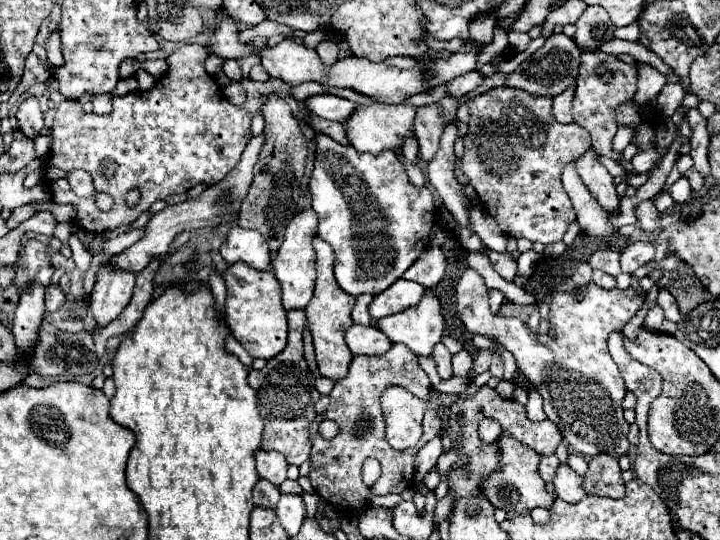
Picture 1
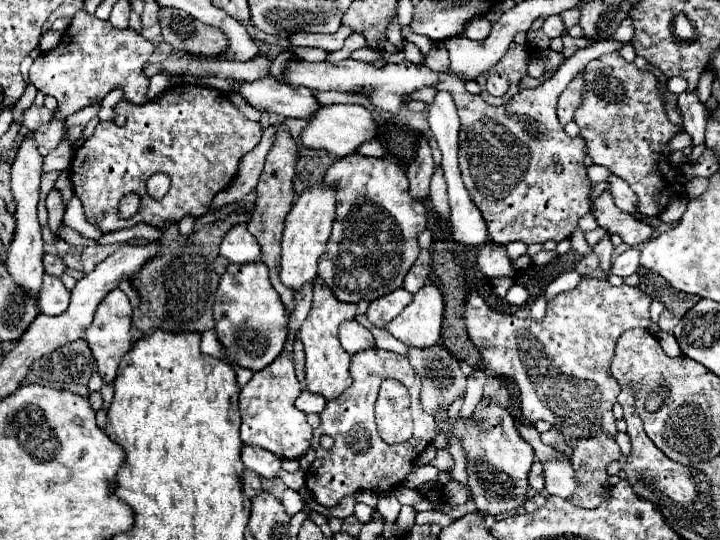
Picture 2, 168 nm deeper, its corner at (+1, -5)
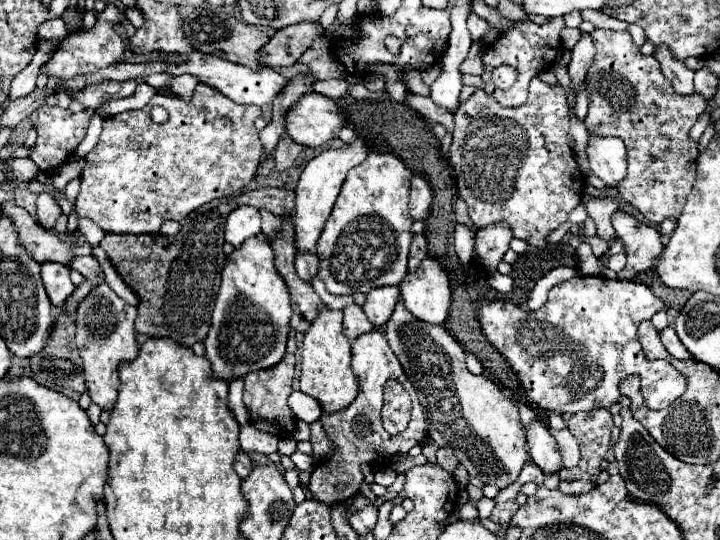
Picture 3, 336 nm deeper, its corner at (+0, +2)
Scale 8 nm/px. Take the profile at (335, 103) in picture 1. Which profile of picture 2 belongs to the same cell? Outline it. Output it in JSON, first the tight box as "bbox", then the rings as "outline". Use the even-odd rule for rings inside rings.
{"bbox":[232,76,322,120],"outline":[[[272,76],[234,84],[232,92],[242,94],[256,110],[268,110],[286,118],[310,120],[322,108],[310,88],[290,88],[286,82],[274,80]]]}

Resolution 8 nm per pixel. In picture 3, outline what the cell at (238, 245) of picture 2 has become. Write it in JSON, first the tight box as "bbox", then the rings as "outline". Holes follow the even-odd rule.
{"bbox":[225,205,261,247],"outline":[[[241,205],[229,213],[225,223],[225,239],[233,247],[239,247],[245,239],[255,237],[259,233],[261,233],[261,217],[255,207]]]}

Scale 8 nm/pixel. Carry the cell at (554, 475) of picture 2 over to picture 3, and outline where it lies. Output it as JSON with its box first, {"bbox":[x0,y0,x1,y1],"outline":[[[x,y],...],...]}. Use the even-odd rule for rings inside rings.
{"bbox":[527,419,561,473],"outline":[[[533,419],[527,427],[527,453],[543,473],[557,473],[561,469],[557,441],[539,419]]]}

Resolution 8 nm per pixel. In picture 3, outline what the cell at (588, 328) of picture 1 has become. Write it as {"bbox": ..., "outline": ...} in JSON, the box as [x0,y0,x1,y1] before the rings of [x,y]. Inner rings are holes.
{"bbox":[479,277,686,415],"outline":[[[573,277],[555,285],[549,291],[547,303],[537,311],[525,313],[511,303],[495,301],[481,307],[479,317],[487,341],[497,351],[511,351],[511,367],[519,375],[531,403],[541,409],[557,409],[563,415],[573,415],[583,409],[593,409],[595,405],[611,407],[619,399],[619,383],[631,373],[640,375],[641,385],[648,386],[648,390],[641,392],[650,409],[664,409],[682,396],[686,390],[685,377],[665,360],[648,360],[637,337],[639,323],[651,319],[661,309],[665,309],[665,303],[641,283],[611,281],[605,277]]]}

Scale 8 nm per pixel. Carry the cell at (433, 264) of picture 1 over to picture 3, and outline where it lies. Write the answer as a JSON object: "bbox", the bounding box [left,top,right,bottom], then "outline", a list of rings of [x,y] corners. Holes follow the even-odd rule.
{"bbox":[409,235,427,271],"outline":[[[413,235],[411,247],[409,247],[409,271],[415,271],[423,261],[423,257],[427,257],[425,235]]]}

